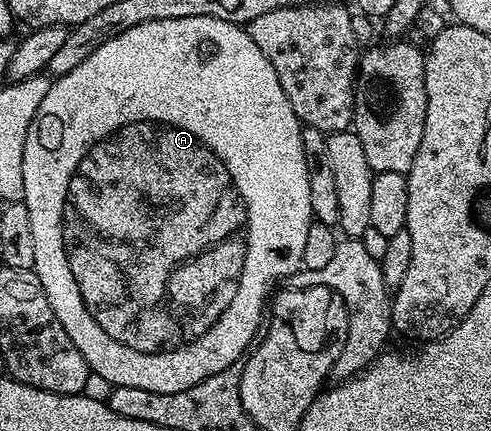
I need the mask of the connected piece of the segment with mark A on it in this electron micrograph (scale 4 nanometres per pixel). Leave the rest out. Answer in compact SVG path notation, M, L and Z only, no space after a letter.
M176 17L176 21L144 21L144 25L124 29L124 33L104 41L104 45L96 48L92 57L80 61L80 65L76 65L72 73L57 76L51 82L44 101L41 102L31 121L23 147L23 200L32 217L32 241L36 241L36 261L32 269L40 277L40 285L48 297L48 305L52 305L52 313L56 313L60 325L64 325L64 333L72 337L72 345L80 349L84 361L90 366L93 374L104 377L104 381L108 381L114 387L132 385L136 389L152 389L152 393L180 393L180 389L192 389L192 385L220 373L247 354L248 348L255 342L254 334L262 323L262 306L265 303L267 306L268 296L272 291L270 286L273 285L274 279L285 280L302 267L304 240L308 238L308 229L312 222L308 201L308 165L304 161L302 129L303 124L299 123L296 113L292 113L292 105L288 105L284 89L280 89L280 77L276 77L272 61L268 61L268 57L260 53L256 41L252 41L249 30L245 26L220 21L216 17Z

